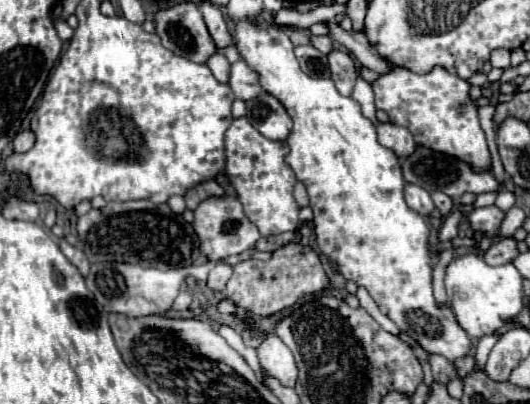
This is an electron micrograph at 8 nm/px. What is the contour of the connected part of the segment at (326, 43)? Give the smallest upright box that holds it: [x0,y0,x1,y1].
[311,36,335,54]

